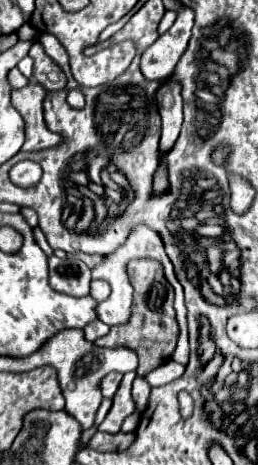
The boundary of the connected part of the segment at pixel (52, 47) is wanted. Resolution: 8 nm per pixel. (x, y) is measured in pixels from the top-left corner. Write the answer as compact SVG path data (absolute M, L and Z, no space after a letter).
M41 34L39 36L39 42L45 46L45 52L65 70L65 74L67 74L67 80L69 80L69 84L67 84L67 88L79 88L77 86L77 82L75 82L75 78L71 76L71 68L69 68L69 54L67 54L67 50L61 46L61 42L53 36L53 34Z

